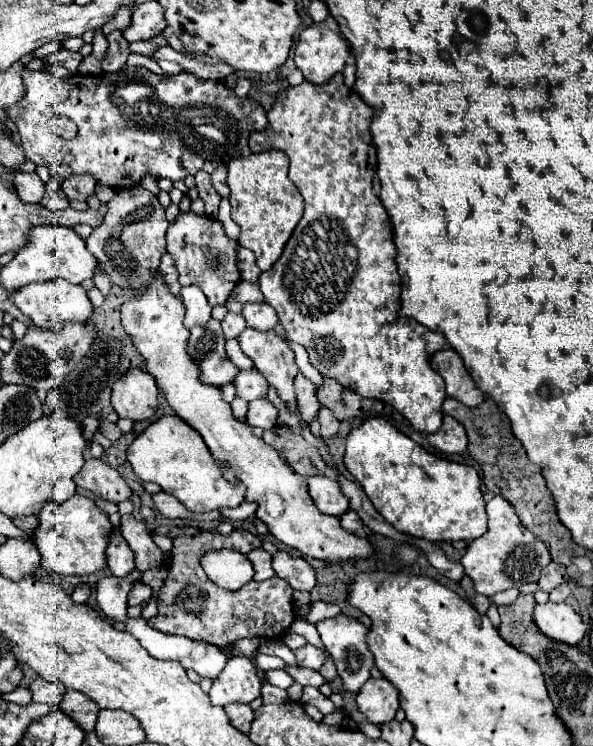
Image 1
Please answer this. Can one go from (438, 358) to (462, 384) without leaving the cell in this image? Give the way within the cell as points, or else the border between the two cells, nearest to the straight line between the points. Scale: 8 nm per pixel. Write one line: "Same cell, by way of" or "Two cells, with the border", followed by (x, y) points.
Same cell, by way of (446, 374)

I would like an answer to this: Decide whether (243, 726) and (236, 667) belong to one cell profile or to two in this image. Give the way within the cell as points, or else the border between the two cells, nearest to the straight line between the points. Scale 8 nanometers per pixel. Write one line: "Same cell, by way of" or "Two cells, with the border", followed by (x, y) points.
Two cells, with the border (224, 707), (227, 707), (232, 703), (249, 705)

